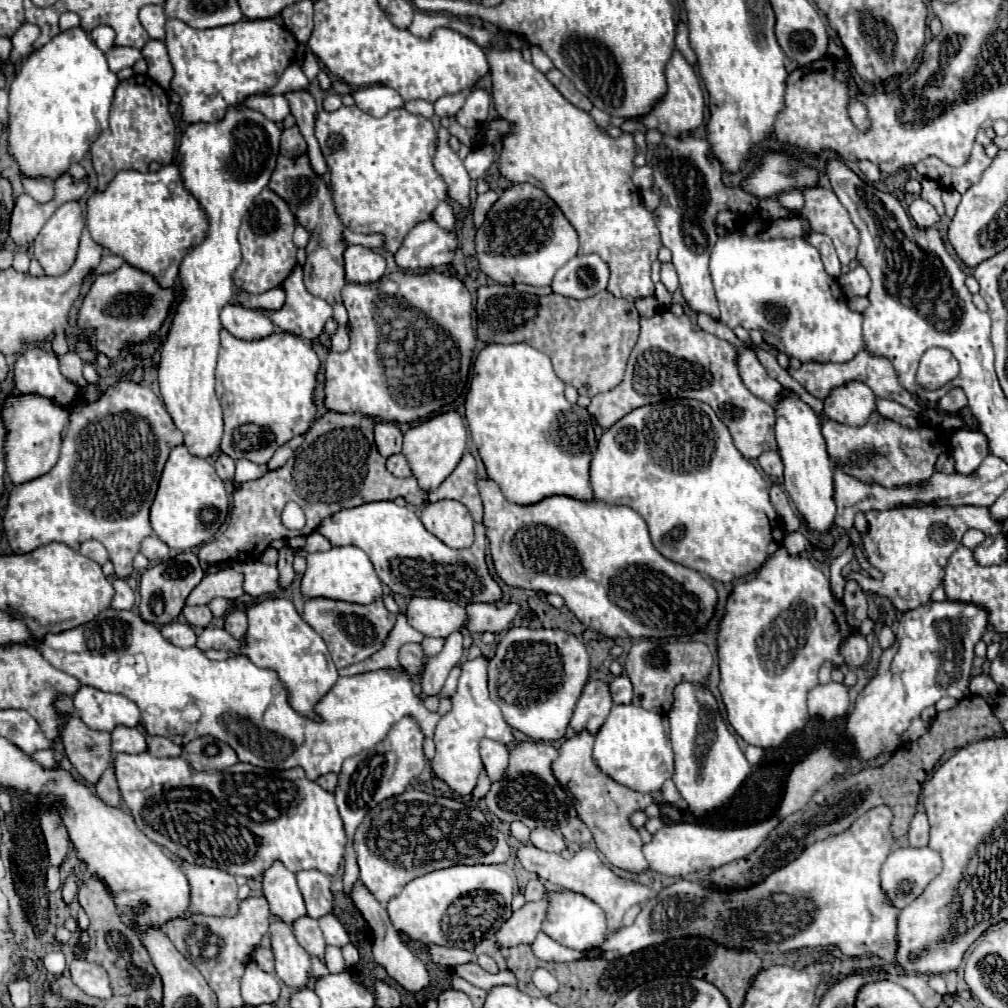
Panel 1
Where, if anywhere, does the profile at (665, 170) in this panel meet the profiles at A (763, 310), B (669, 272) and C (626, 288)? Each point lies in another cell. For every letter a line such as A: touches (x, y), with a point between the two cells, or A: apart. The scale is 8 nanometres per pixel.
A: touches (711, 280)
B: touches (676, 273)
C: touches (658, 228)

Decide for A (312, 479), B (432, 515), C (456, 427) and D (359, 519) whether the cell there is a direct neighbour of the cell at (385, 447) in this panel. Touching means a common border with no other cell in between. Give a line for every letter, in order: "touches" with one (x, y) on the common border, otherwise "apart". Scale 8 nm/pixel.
A: touches (375, 443)
B: apart
C: touches (402, 441)
D: apart

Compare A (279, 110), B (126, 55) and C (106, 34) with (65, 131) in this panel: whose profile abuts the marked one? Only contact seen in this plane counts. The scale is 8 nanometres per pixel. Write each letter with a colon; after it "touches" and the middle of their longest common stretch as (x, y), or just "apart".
A: apart
B: touches (108, 64)
C: touches (95, 43)

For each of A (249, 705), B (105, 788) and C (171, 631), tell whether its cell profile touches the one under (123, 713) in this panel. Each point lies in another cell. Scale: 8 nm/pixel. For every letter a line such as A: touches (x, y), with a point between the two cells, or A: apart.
A: touches (119, 694)
B: apart
C: apart

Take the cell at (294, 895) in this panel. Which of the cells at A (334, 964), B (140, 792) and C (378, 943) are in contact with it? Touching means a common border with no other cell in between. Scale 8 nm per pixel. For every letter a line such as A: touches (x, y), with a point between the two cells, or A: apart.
A: apart
B: touches (282, 863)
C: apart

